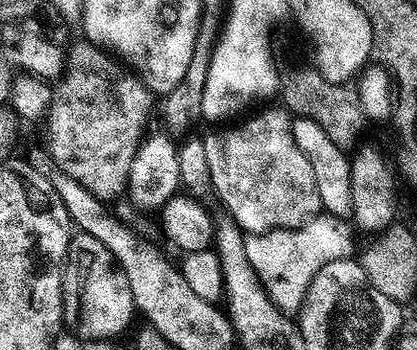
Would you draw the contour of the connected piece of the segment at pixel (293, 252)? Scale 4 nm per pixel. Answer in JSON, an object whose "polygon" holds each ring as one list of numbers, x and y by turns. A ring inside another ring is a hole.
{"polygon":[[319,214,301,224,298,228,280,228,272,232,263,232,261,234,250,234,246,236,246,257,252,266,252,270,258,275,266,293,270,295,270,300,281,312,287,314,298,314,302,311,302,304,306,301,306,288,316,278,316,274,328,262,345,260,353,257,354,236,350,233,351,225,341,220,338,216,326,216]]}

